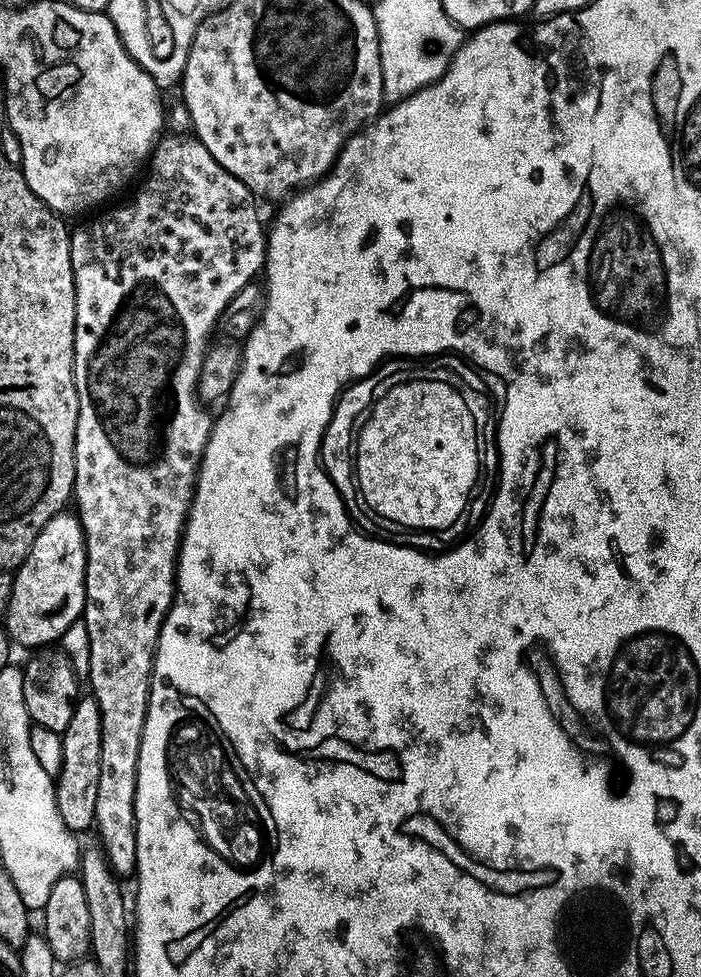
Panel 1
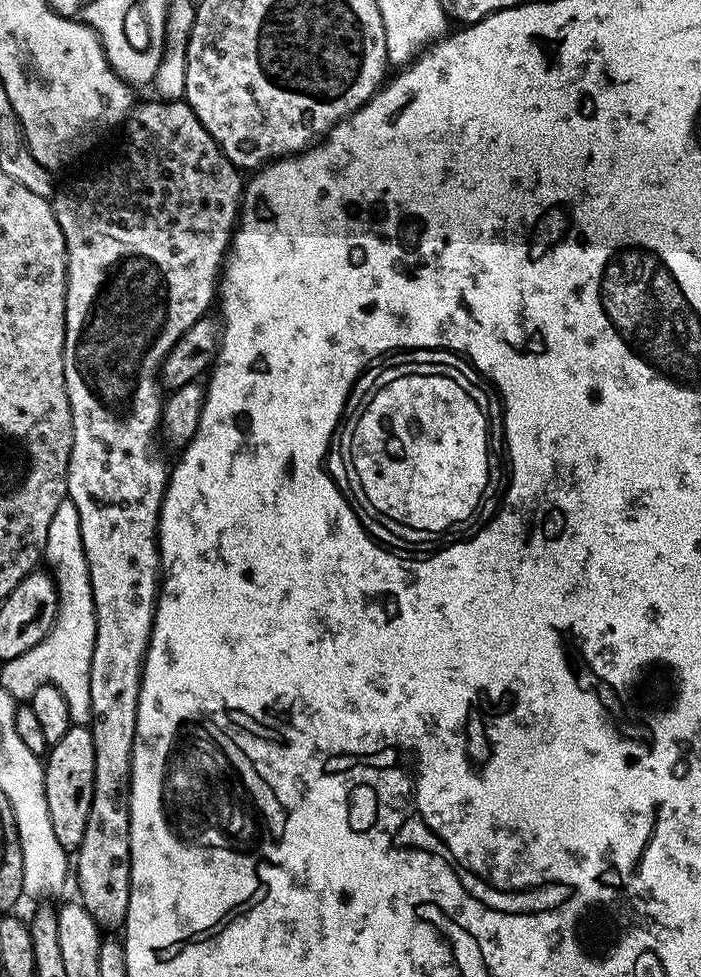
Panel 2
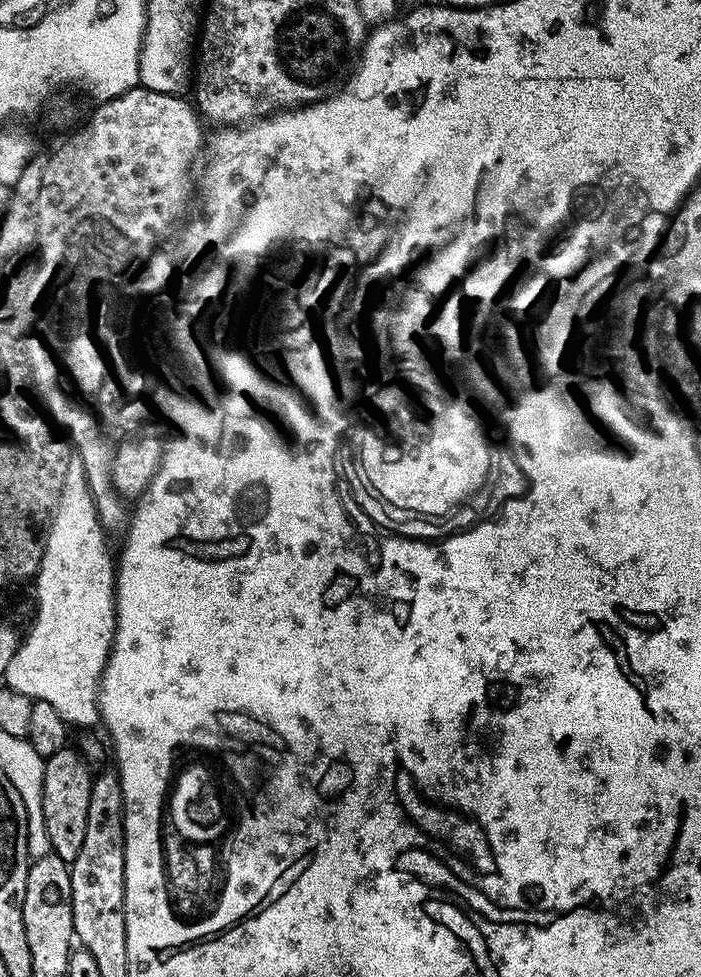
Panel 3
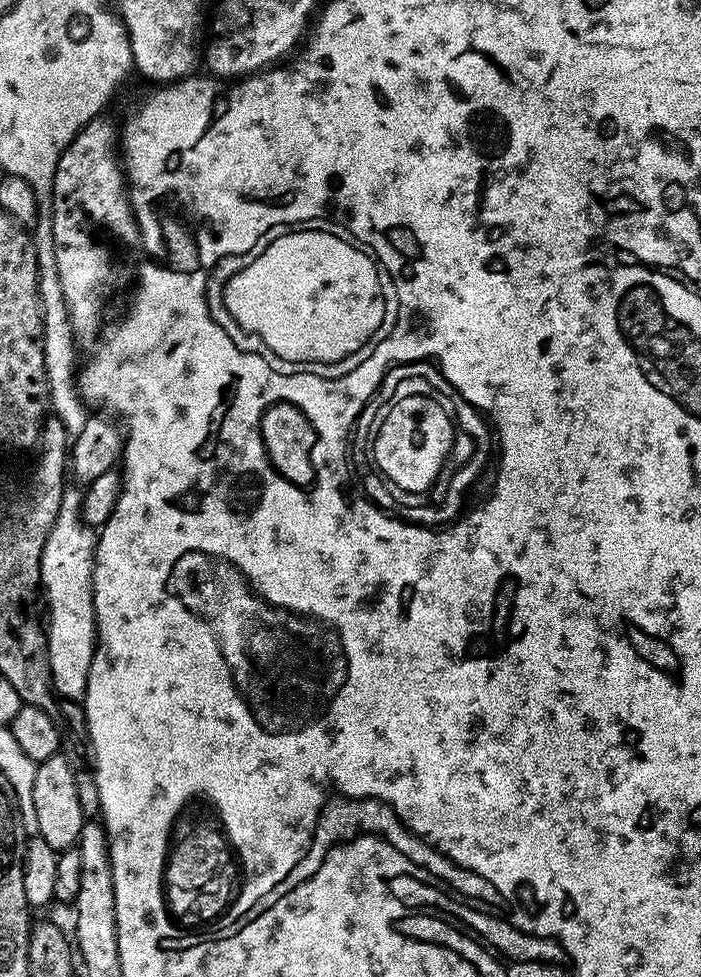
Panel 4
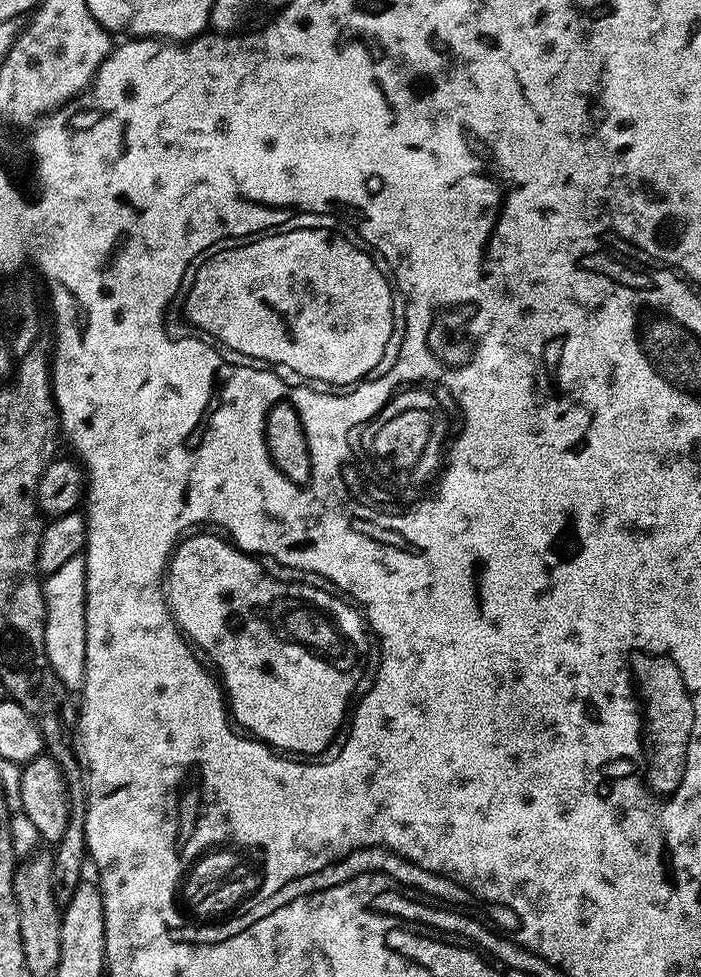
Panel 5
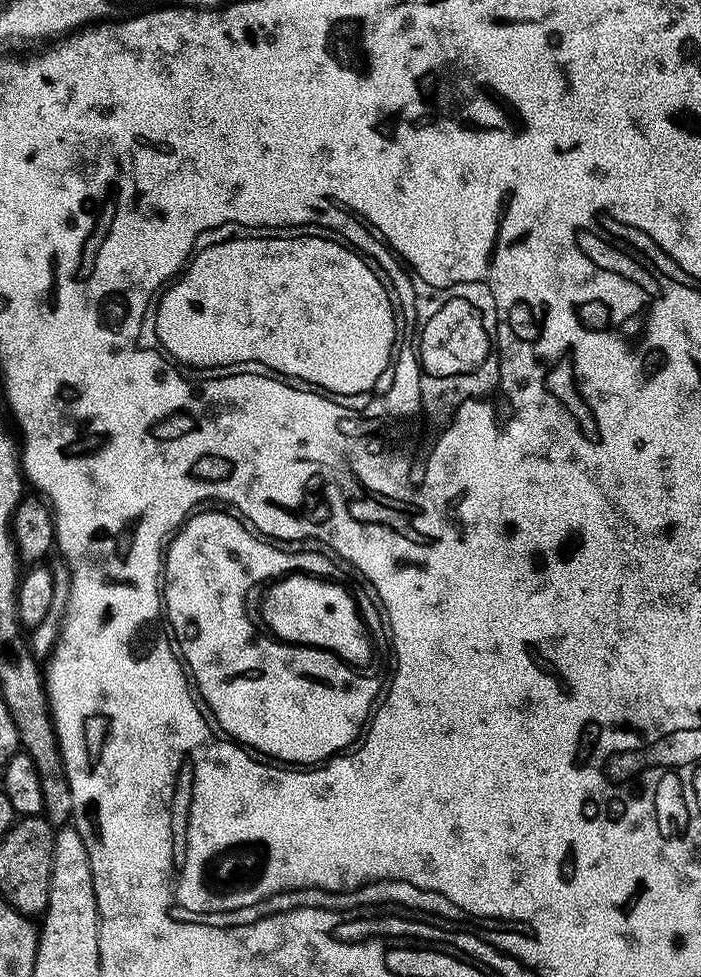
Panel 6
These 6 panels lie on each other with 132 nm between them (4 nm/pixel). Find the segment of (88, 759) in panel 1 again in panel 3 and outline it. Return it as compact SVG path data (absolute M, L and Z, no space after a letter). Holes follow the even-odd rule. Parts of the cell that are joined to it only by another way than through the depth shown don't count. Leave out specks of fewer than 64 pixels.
M65 746L58 754L44 762L42 782L42 814L46 822L46 834L50 838L51 855L78 858L82 841L86 839L86 810L90 807L93 771L75 747Z

